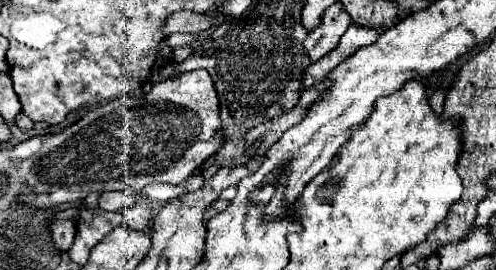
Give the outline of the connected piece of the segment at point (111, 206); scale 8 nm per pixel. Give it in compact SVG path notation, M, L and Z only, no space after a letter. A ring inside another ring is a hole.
M107 192L99 196L99 208L103 210L125 210L135 204L135 196L127 192Z

